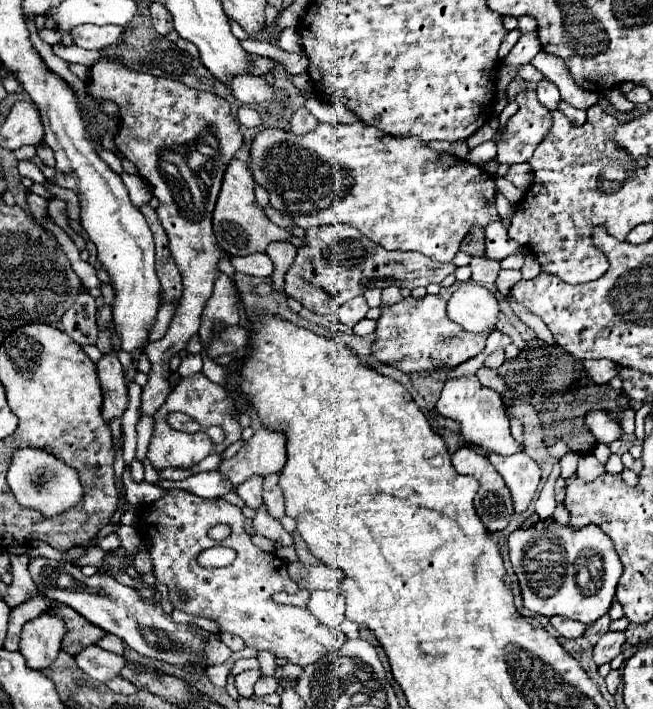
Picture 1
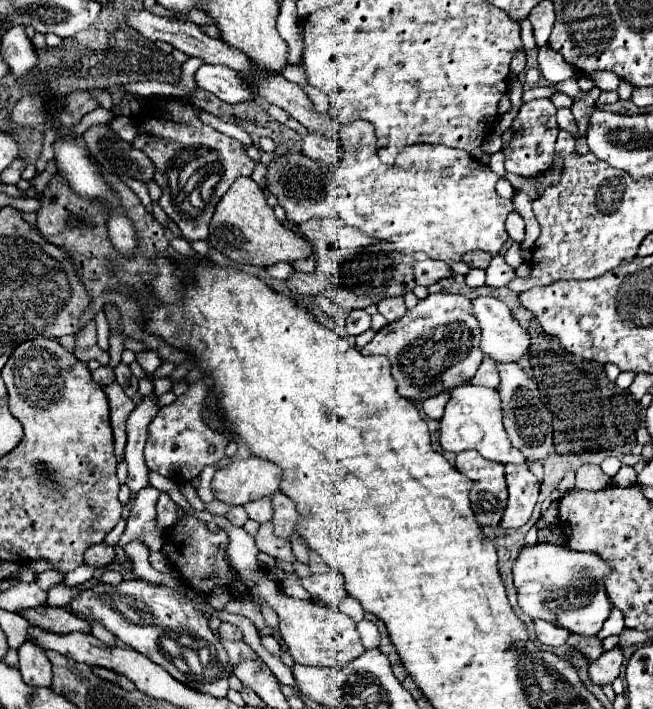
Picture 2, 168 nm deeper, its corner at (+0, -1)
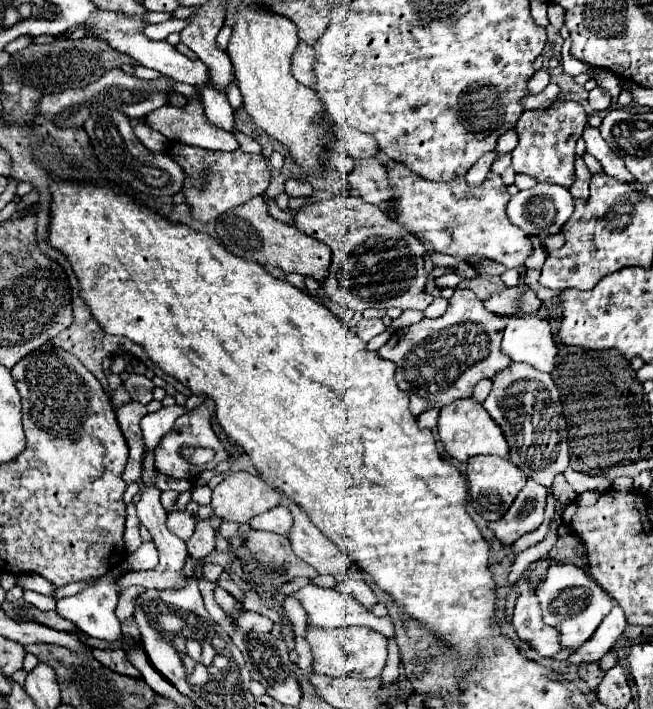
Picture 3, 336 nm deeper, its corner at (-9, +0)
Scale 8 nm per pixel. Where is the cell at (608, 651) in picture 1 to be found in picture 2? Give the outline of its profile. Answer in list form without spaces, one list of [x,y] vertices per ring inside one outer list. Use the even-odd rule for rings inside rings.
[[[615,647],[613,651],[603,653],[595,663],[589,665],[589,679],[599,687],[611,685],[621,673],[621,663],[623,663],[623,651]]]

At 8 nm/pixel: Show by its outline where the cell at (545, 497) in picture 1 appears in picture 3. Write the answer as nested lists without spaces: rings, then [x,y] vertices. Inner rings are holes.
[[[530,568],[522,572],[522,576],[514,584],[514,588],[518,590],[518,598],[516,598],[512,622],[516,626],[518,636],[526,640],[534,650],[538,650],[542,656],[554,656],[562,650],[560,634],[556,634],[552,626],[542,622],[538,598],[532,590],[532,582],[528,582],[526,573],[529,571]]]

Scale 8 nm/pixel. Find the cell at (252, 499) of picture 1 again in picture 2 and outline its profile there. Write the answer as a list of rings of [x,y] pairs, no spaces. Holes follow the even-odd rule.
[[[257,499],[257,503],[247,503],[245,511],[257,523],[267,523],[273,519],[273,505],[269,499]]]

